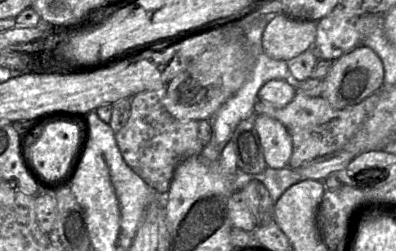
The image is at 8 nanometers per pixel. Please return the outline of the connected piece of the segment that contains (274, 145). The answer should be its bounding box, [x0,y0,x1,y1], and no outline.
[255,114,292,169]

